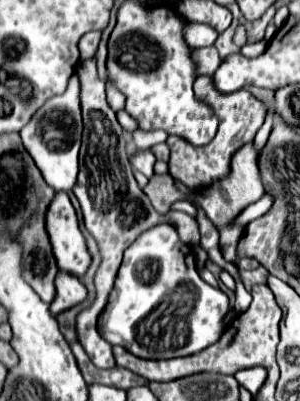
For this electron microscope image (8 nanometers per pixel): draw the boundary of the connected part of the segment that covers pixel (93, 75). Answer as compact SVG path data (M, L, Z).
M91 57L87 61L79 61L77 75L81 79L83 143L81 143L81 151L79 151L79 175L77 175L77 185L73 187L73 193L81 203L85 229L97 241L97 247L99 247L99 253L101 253L101 265L99 265L99 269L95 273L97 297L87 309L83 309L77 315L77 327L75 329L77 329L79 343L83 345L85 353L89 355L93 365L99 367L99 369L111 369L111 367L115 367L115 359L113 359L113 353L111 353L111 345L97 331L97 317L99 317L101 309L107 303L107 295L109 295L109 291L113 287L117 269L119 269L121 259L123 259L123 251L143 231L147 231L149 227L159 225L159 223L175 225L177 231L179 231L181 241L191 245L191 247L199 245L199 237L201 235L199 235L197 221L193 217L189 217L187 213L181 213L181 211L169 211L165 215L157 213L153 209L151 201L145 197L145 193L137 185L137 181L133 177L133 171L131 171L131 163L127 159L123 129L121 129L121 125L117 125L115 111L107 103L105 81L101 81L97 77L95 59Z

